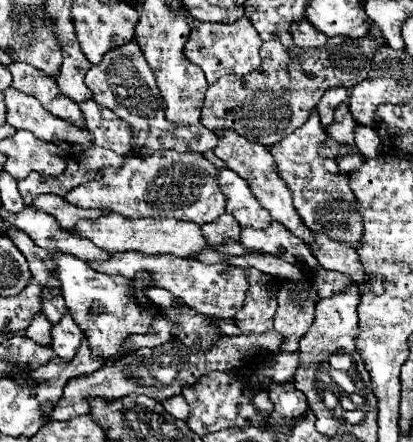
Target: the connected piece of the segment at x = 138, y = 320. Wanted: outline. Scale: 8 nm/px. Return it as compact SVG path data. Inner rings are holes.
M51 251L49 255L51 255L51 261L57 265L53 275L61 285L61 295L67 303L67 309L71 309L71 315L77 321L77 325L83 329L83 333L87 333L93 355L105 357L107 361L115 361L115 359L127 355L125 347L123 347L125 337L129 337L131 333L147 333L151 319L159 311L143 295L143 287L147 287L147 281L143 281L143 277L139 277L139 281L133 283L119 275L97 273L85 261L81 261L77 257L69 257L67 253L61 253L61 251ZM93 305L97 305L101 309L99 315L89 313L89 309Z

